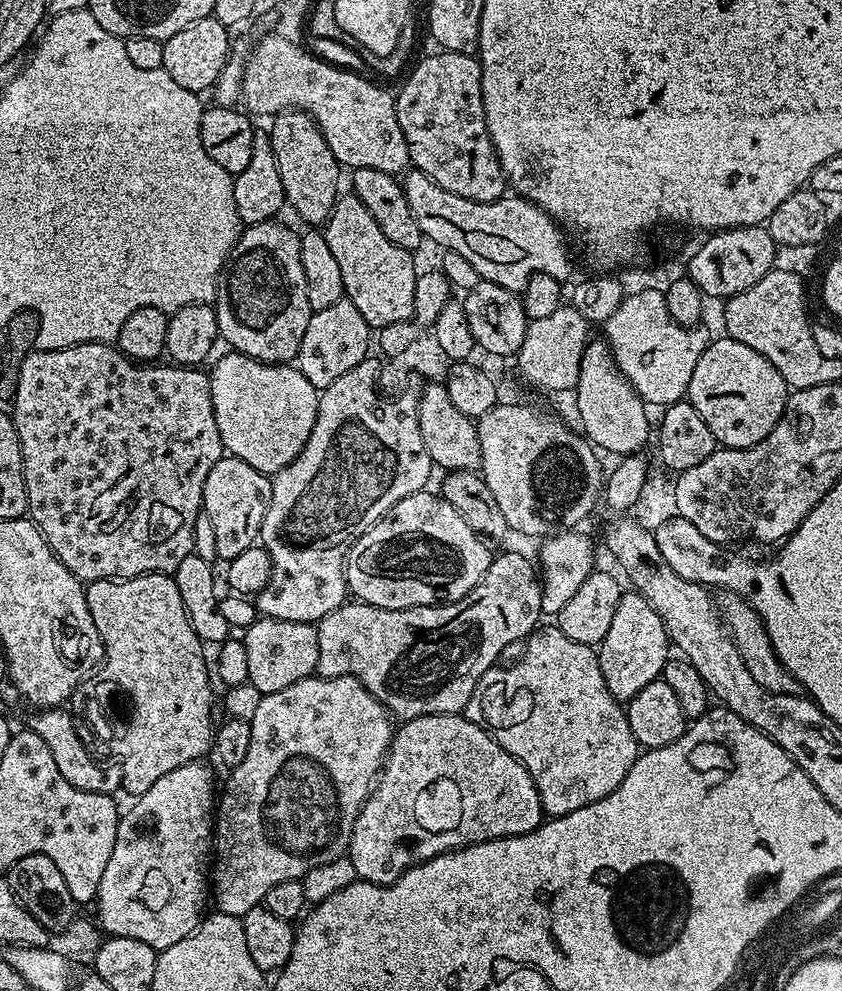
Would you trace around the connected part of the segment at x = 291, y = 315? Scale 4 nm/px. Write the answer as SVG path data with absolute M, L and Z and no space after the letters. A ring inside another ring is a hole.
M279 219L267 220L241 231L216 282L214 307L223 343L262 363L287 365L295 361L313 311L306 298L300 236L280 223Z

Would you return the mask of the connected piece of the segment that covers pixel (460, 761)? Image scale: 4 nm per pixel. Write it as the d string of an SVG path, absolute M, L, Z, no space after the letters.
M457 714L454 716L419 716L413 720L405 720L392 733L392 744L388 747L388 755L384 758L384 766L380 770L379 777L369 792L358 818L354 822L354 828L350 834L347 856L350 862L354 862L354 870L357 877L371 884L393 884L401 874L416 864L426 862L435 856L441 856L443 852L454 852L457 848L469 848L472 844L481 844L487 840L497 840L503 836L521 836L527 832L533 832L539 828L546 819L546 813L538 790L526 770L512 757L498 742L479 724L470 722L467 716Z

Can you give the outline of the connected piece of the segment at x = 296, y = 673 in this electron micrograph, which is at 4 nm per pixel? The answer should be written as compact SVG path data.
M260 616L252 625L243 629L242 639L250 662L248 683L262 694L286 690L286 686L294 686L294 682L313 675L318 666L316 624L286 622L278 618Z

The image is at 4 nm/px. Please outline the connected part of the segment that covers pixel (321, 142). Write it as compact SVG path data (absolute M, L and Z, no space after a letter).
M295 110L279 112L271 124L274 158L278 158L278 175L282 178L282 190L287 207L293 208L308 226L324 225L330 218L337 195L341 191L342 165L334 158L330 146L326 146L322 130L308 113Z

